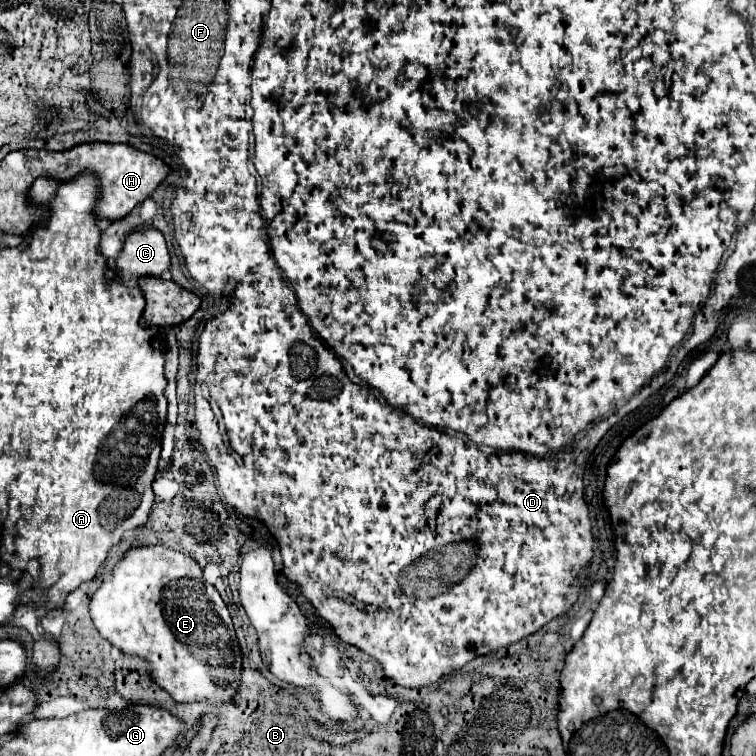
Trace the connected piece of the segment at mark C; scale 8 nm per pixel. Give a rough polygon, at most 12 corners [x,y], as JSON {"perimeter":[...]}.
{"perimeter":[[132,232],[116,258],[122,280],[170,270],[164,234]]}

